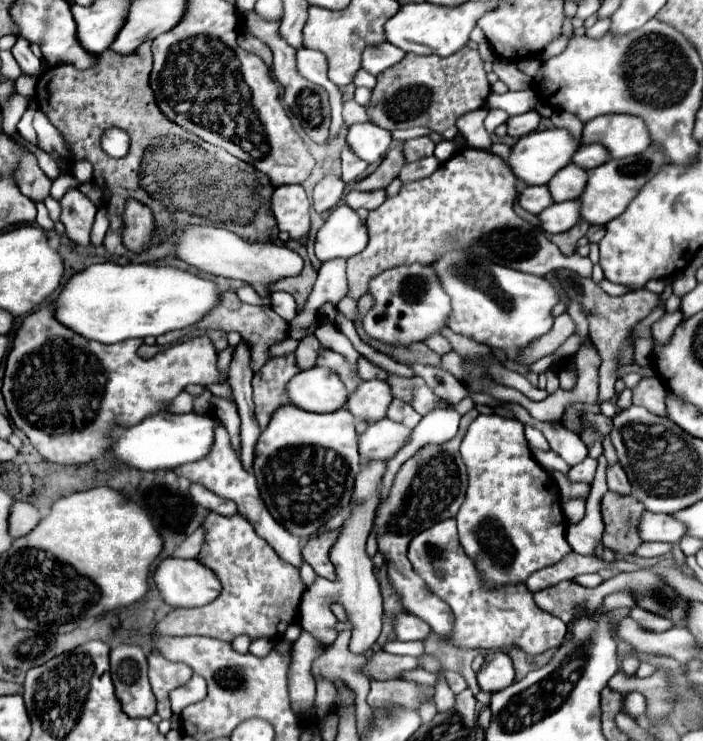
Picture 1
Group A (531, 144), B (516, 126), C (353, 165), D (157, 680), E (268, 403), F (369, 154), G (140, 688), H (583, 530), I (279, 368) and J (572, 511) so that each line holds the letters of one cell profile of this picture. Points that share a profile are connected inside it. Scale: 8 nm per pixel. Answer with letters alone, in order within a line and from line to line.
A
B
C
D
E I
F
G
H
J

